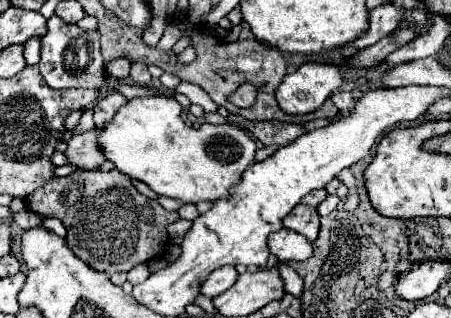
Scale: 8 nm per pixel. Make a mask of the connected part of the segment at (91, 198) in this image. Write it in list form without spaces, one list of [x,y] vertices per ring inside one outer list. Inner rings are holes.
[[[114,168],[110,172],[100,172],[100,170],[80,172],[80,170],[76,170],[76,172],[68,174],[66,178],[52,178],[44,186],[40,186],[32,194],[28,194],[24,198],[24,202],[26,202],[28,210],[36,212],[42,218],[62,220],[64,228],[68,230],[68,234],[66,234],[68,248],[82,262],[86,262],[90,268],[94,268],[96,272],[104,272],[108,276],[112,276],[116,272],[130,272],[138,264],[146,264],[148,260],[164,256],[164,252],[168,248],[166,226],[178,220],[178,212],[168,212],[156,200],[142,196],[134,188],[132,180],[128,180],[128,176],[116,172]]]

